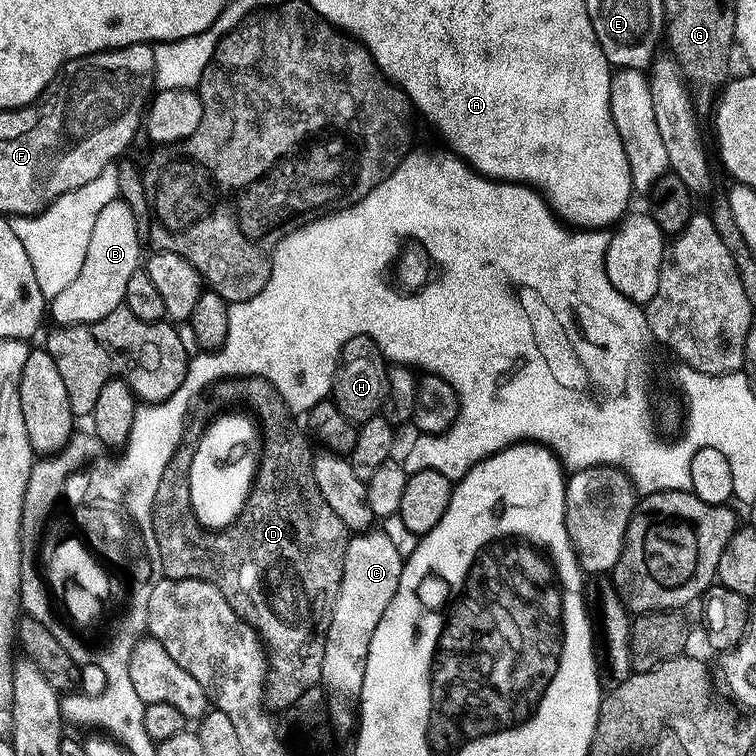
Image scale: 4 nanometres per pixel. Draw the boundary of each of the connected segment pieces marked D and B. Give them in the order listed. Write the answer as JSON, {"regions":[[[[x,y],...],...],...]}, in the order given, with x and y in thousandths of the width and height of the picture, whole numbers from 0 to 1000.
{"regions":[[[[336,497],[298,501],[287,505],[282,512],[282,520],[284,544],[288,545],[300,544],[308,537],[323,537],[317,534],[328,534],[335,541],[331,542],[344,557],[348,585],[344,622],[340,624],[339,640],[321,680],[304,700],[271,709],[265,716],[265,728],[267,728],[265,738],[275,738],[272,743],[265,743],[265,763],[278,762],[283,767],[291,767],[302,757],[304,746],[310,746],[310,741],[344,738],[344,742],[351,747],[376,741],[389,749],[390,757],[388,758],[401,772],[402,780],[407,786],[413,804],[411,824],[418,827],[422,820],[429,820],[437,827],[442,817],[442,807],[451,780],[454,741],[459,734],[464,710],[456,692],[447,685],[442,675],[437,673],[435,667],[426,659],[425,649],[421,648],[419,634],[415,632],[417,595],[413,595],[413,590],[399,567],[394,566],[390,571],[384,571],[382,558],[386,557],[386,549],[376,526],[373,526],[373,521],[368,519],[368,513],[357,503]]],[[[163,263],[146,267],[146,272],[135,278],[124,299],[108,362],[103,362],[95,377],[87,378],[87,384],[82,384],[82,389],[77,389],[74,396],[67,398],[67,422],[70,418],[75,423],[74,429],[79,431],[122,430],[135,426],[157,407],[165,406],[172,368],[188,354],[185,321],[188,313],[173,272]]]]}

